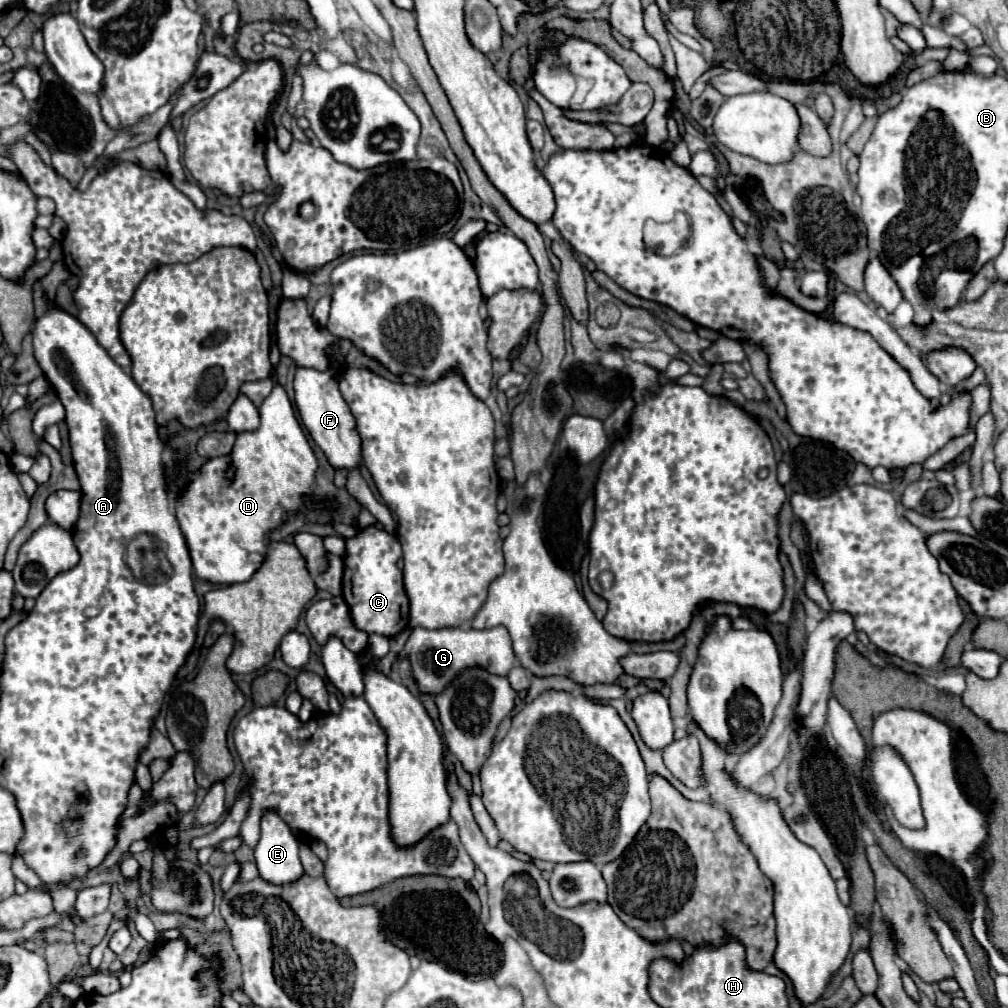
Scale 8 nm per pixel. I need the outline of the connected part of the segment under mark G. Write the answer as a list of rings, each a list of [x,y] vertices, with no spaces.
[[[498,625],[492,629],[476,631],[476,629],[460,629],[460,627],[444,627],[444,629],[422,629],[414,627],[412,635],[402,651],[404,655],[410,655],[412,661],[412,675],[420,687],[422,693],[436,695],[466,667],[480,665],[488,669],[494,675],[508,675],[508,671],[514,667],[514,651],[512,651],[512,639],[506,631],[506,627]]]

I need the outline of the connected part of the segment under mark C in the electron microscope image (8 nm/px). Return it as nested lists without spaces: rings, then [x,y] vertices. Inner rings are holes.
[[[378,527],[360,529],[356,537],[346,539],[342,597],[346,599],[358,629],[392,637],[408,625],[408,597],[402,585],[402,571],[396,565],[400,557],[402,549],[396,535],[380,531]]]

